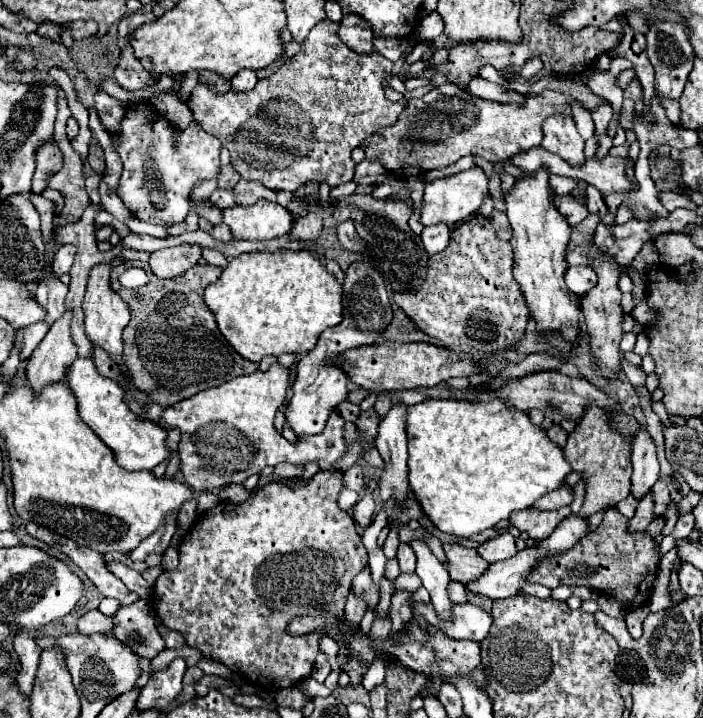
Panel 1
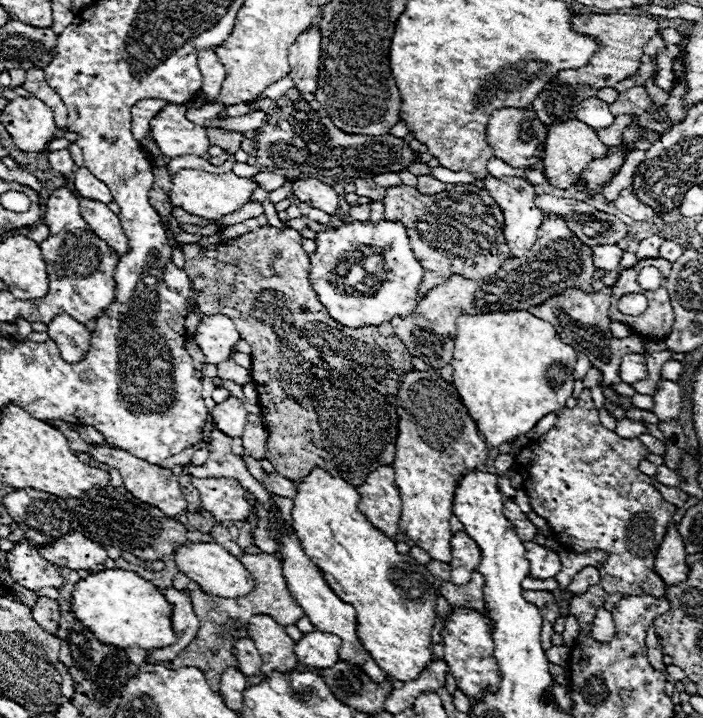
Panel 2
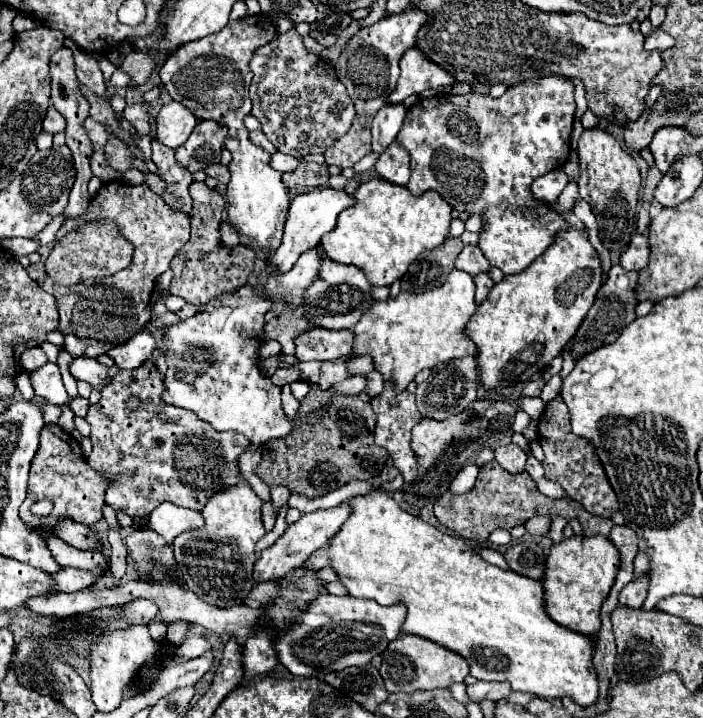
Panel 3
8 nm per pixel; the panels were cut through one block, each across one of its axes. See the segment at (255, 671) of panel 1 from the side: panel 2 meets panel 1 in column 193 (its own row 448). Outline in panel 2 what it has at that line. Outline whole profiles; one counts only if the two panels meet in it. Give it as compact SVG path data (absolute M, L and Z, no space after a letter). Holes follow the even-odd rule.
M584 390L584 392L580 394L580 398L578 398L578 404L576 404L574 408L562 408L562 410L558 410L558 420L556 420L556 424L554 424L542 438L538 438L534 444L530 444L528 448L524 448L524 450L520 452L520 456L516 458L516 462L514 462L516 472L524 478L524 492L526 492L528 498L530 498L532 510L550 524L550 528L554 530L558 542L562 542L566 548L570 548L570 550L574 550L574 552L602 550L602 552L608 554L608 560L598 566L598 572L600 572L600 586L602 586L604 592L608 594L608 596L606 596L606 598L608 598L608 604L606 604L604 608L610 610L610 612L614 610L614 604L620 600L620 596L626 596L626 594L630 594L630 596L644 596L644 594L646 594L646 596L656 596L656 598L662 598L662 596L666 594L666 584L662 582L662 578L660 578L660 576L656 574L656 570L654 570L654 558L656 558L658 546L660 546L660 542L662 542L662 538L664 538L664 534L666 534L666 526L670 524L672 514L676 512L676 506L672 506L670 502L666 502L666 500L662 498L662 494L652 486L652 478L646 476L646 474L642 474L642 472L638 470L638 464L646 458L646 454L648 454L648 448L646 448L638 438L634 438L634 440L620 438L616 432L606 430L606 428L600 424L600 420L598 420L598 410L596 410L596 406L594 406L594 402L592 402L592 398L590 398L590 390Z

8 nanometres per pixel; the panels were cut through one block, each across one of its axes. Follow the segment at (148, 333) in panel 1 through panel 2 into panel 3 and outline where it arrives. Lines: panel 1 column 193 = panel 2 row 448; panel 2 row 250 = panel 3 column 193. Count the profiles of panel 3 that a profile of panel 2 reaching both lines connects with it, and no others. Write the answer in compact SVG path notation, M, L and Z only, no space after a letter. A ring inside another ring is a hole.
M192 182L190 196L194 202L190 212L192 236L172 260L170 270L174 272L174 278L172 278L172 284L168 286L168 292L174 296L180 296L188 304L202 306L204 302L210 302L212 298L216 298L216 294L236 290L236 286L244 286L248 282L248 276L254 270L256 250L248 244L238 244L234 248L220 244L222 210L226 208L226 200L222 194L208 188L204 182Z

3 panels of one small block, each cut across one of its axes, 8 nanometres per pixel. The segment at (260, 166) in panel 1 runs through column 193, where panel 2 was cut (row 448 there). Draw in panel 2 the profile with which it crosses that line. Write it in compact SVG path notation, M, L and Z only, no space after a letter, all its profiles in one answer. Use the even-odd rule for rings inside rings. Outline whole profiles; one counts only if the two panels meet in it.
M94 444L90 446L90 456L96 460L96 462L102 462L102 464L108 464L110 468L116 468L124 480L124 488L130 490L130 494L134 494L134 498L142 500L142 502L150 502L150 506L158 506L160 510L164 510L166 516L176 516L176 514L184 514L186 512L186 500L184 500L184 494L182 494L182 488L178 484L178 478L170 472L170 470L162 470L154 464L148 464L136 456L132 456L130 452L126 450L120 450L120 448L112 448L108 444Z

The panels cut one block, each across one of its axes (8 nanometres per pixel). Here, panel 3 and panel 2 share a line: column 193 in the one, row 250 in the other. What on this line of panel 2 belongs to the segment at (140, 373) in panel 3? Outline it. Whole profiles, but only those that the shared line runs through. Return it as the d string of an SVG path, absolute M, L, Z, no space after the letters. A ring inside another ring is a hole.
M402 184L386 188L384 218L390 222L402 222L410 234L410 246L424 268L424 280L418 288L420 298L454 274L486 280L502 268L506 258L510 258L502 234L502 210L486 190L480 190L474 184L456 184L434 196L422 196L416 188Z

